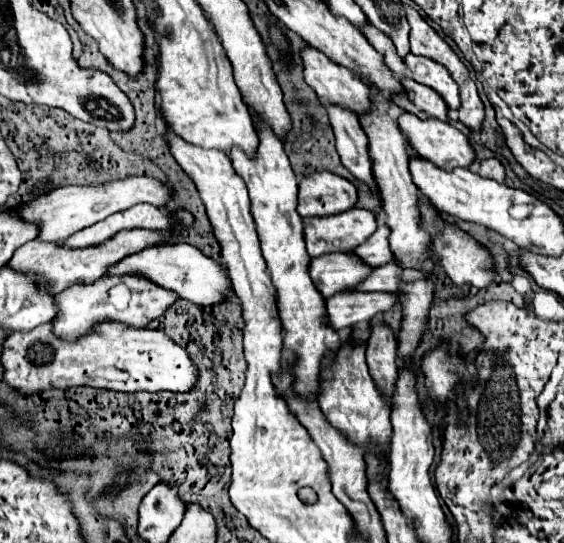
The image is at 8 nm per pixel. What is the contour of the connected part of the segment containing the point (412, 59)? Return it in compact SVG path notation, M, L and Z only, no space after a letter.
M406 54L404 58L412 80L430 86L432 90L436 90L438 94L442 94L444 102L448 104L448 108L458 108L460 106L460 96L458 96L458 84L450 78L450 72L430 60L430 58L422 58L422 56L414 56L414 54Z

